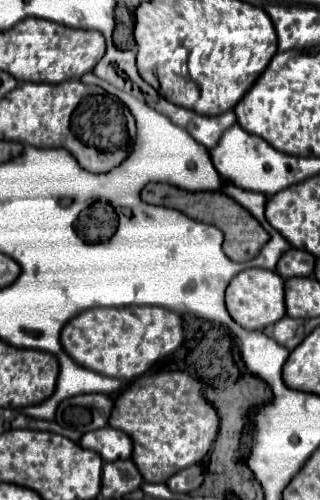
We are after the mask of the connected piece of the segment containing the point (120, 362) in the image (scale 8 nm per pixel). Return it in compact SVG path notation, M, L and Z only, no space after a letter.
M99 306L79 312L79 316L71 318L61 330L61 346L79 366L119 380L133 380L141 376L157 360L173 354L181 342L181 318L161 306Z

